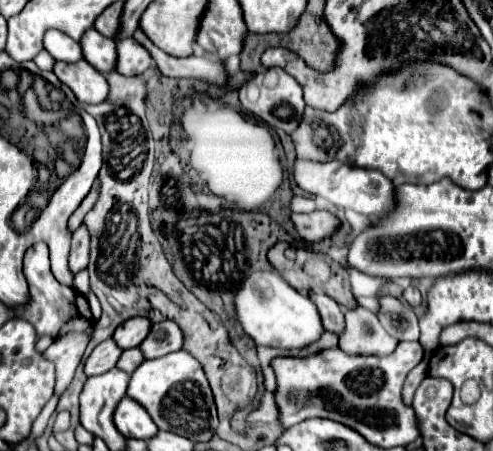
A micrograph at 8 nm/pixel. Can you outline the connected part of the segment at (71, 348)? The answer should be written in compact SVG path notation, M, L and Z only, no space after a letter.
M69 333L65 337L57 337L51 347L43 353L49 361L55 363L55 369L57 369L57 385L55 385L55 393L61 395L73 375L75 375L75 369L77 365L81 363L81 357L85 353L85 347L89 343L89 335L85 333Z

